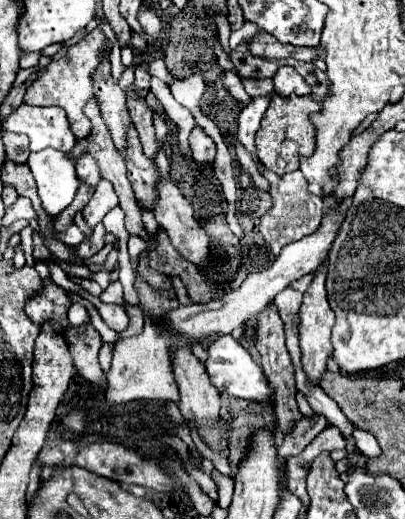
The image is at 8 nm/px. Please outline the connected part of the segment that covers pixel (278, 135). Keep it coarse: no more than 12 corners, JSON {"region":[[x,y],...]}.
{"region":[[273,94],[257,156],[275,174],[315,150],[311,96]]}

